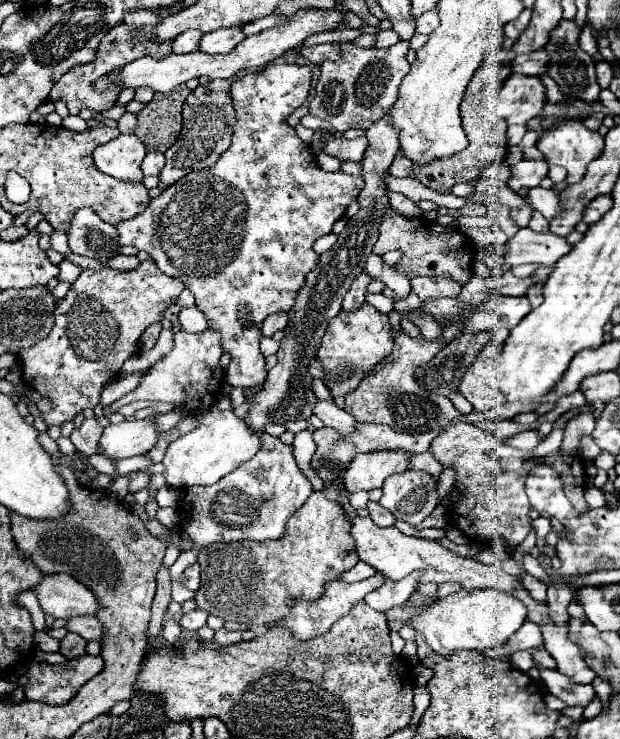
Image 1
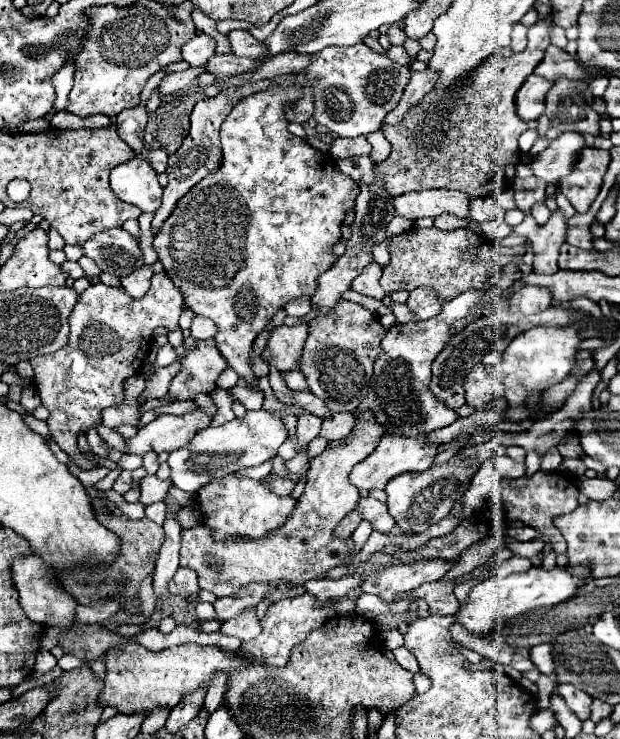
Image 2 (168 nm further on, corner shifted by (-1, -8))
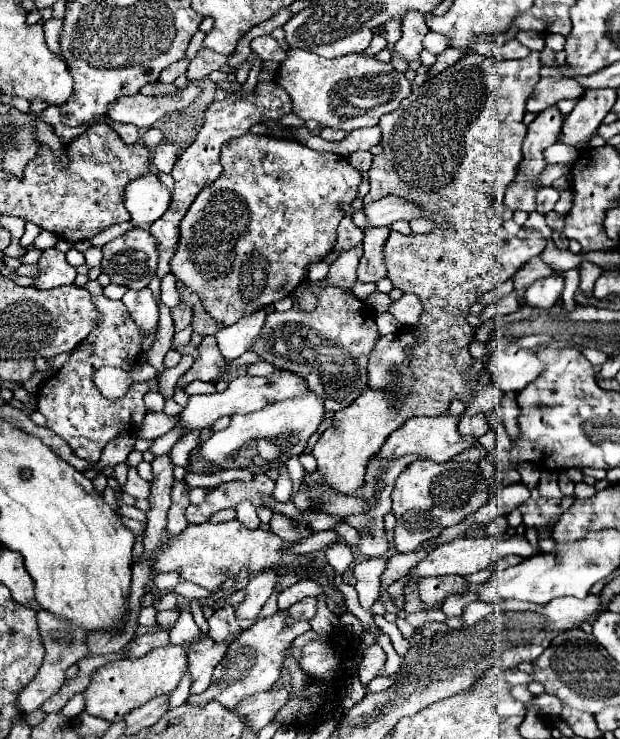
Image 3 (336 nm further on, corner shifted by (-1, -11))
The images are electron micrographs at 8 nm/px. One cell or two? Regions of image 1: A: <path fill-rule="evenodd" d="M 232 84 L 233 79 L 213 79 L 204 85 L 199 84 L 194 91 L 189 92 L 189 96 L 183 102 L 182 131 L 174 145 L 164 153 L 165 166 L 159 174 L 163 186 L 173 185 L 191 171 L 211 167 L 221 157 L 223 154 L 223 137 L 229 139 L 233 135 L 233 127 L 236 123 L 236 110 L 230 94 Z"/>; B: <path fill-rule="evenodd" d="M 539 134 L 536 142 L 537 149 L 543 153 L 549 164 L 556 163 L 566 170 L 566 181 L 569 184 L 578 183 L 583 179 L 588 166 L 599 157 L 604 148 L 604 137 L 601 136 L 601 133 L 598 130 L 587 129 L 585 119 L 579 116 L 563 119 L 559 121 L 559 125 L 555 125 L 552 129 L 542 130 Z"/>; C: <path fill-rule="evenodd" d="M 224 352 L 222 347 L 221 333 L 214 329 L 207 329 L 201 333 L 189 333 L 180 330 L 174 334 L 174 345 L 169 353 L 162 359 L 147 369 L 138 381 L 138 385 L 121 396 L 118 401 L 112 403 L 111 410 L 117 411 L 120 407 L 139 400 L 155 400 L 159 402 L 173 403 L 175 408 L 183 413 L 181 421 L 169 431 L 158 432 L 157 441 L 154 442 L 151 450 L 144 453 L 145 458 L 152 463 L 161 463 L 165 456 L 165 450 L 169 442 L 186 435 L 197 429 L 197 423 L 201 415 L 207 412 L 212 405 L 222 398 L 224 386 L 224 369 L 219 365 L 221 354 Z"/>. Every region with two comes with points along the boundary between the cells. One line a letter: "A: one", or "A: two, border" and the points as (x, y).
A: one
B: one
C: one

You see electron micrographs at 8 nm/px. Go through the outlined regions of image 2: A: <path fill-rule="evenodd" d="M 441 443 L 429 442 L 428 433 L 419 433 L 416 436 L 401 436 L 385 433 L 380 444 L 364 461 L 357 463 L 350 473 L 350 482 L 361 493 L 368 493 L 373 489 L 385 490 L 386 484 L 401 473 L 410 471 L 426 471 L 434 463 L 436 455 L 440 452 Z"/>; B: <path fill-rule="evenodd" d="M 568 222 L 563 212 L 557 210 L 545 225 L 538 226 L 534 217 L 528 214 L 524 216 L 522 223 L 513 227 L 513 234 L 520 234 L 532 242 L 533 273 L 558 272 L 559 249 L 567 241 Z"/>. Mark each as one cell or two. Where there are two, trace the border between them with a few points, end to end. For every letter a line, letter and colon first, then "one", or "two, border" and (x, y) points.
A: one
B: one

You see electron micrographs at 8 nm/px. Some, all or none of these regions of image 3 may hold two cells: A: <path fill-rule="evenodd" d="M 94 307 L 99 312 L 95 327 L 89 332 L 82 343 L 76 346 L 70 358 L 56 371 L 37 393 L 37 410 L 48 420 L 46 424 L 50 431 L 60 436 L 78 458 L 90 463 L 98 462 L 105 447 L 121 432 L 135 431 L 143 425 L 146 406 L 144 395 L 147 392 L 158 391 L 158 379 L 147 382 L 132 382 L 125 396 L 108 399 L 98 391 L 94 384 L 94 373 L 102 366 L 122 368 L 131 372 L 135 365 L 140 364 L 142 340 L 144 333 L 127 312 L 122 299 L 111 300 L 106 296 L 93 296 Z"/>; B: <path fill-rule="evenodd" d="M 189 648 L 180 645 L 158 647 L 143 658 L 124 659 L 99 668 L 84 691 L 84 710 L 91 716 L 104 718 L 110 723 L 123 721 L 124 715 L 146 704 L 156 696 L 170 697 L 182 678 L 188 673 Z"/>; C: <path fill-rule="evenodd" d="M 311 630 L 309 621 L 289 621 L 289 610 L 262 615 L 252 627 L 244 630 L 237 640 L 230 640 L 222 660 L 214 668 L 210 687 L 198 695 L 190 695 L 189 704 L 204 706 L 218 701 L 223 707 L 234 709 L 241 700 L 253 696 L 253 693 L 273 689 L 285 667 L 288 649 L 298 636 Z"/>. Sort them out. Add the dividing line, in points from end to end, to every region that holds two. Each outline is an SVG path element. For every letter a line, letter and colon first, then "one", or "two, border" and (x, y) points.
A: one
B: one
C: one

